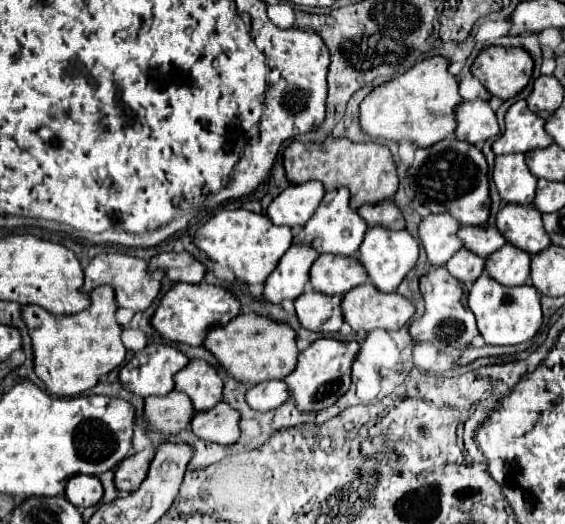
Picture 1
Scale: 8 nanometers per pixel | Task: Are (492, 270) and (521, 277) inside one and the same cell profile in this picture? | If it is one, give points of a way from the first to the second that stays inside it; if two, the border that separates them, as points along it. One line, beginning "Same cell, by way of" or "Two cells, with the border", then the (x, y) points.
Same cell, by way of (507, 279)

